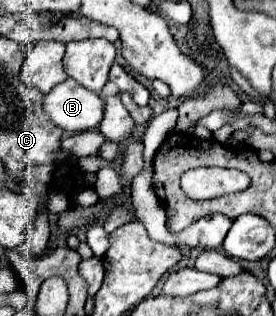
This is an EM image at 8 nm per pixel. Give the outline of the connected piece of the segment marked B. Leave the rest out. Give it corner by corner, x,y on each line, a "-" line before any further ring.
66,79
44,95
42,109
60,129
80,133
94,129
102,121
104,101
98,93
90,93
74,79

